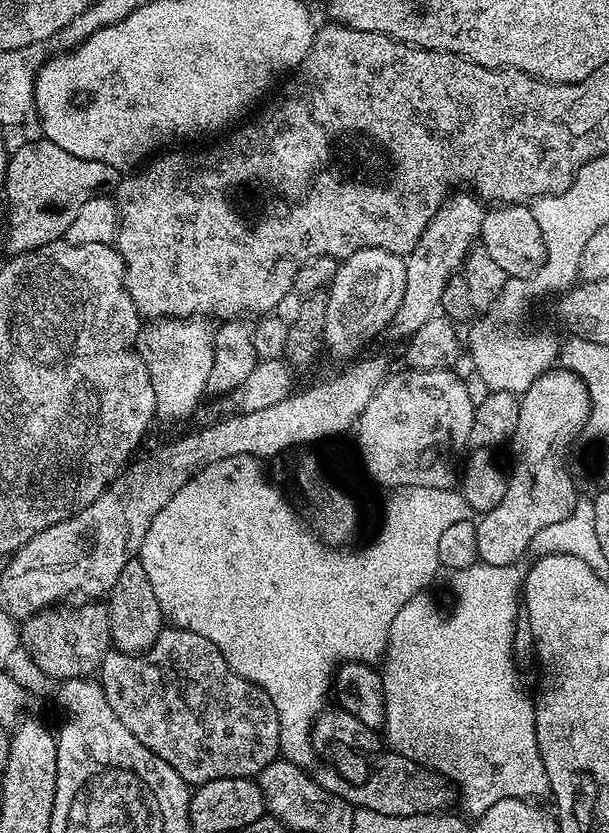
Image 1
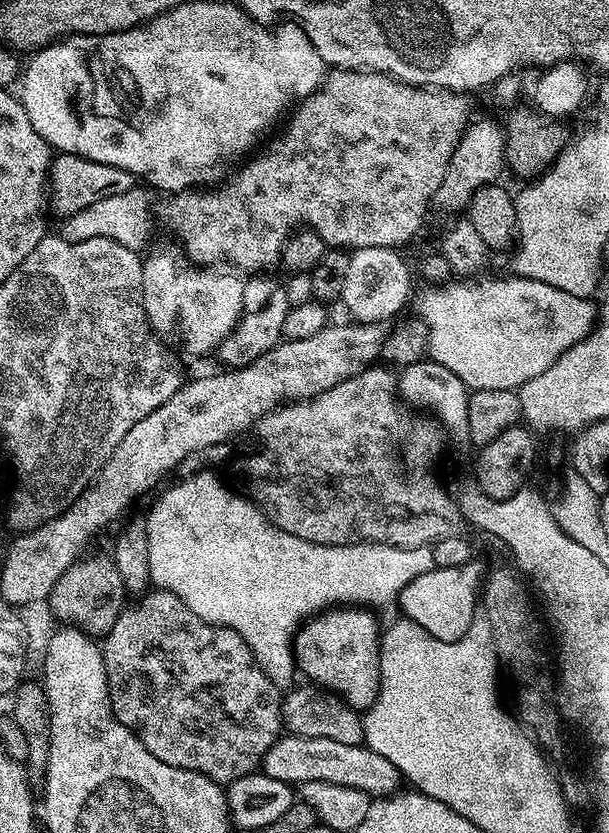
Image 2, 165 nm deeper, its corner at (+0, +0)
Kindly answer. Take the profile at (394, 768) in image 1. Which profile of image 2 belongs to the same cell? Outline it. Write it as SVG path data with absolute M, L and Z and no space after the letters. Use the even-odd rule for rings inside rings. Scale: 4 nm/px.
M291 734L281 735L274 746L270 746L262 761L262 771L270 778L278 778L293 786L306 782L334 782L334 786L350 786L373 798L393 795L402 784L400 771L394 762L386 762L386 758L372 752L367 746L342 746L342 742L330 742L330 738L306 738ZM312 760L317 768L308 772Z

